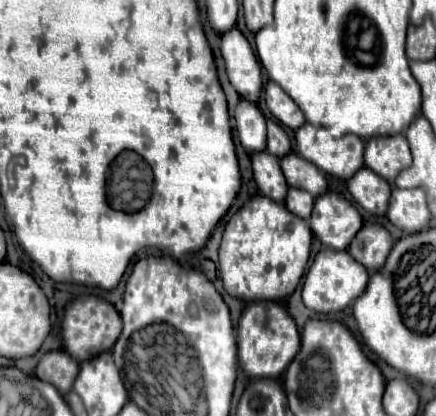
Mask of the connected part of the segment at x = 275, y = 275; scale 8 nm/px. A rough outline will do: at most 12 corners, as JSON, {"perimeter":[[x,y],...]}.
{"perimeter":[[250,198],[224,228],[224,290],[288,298],[312,230],[272,198]]}

